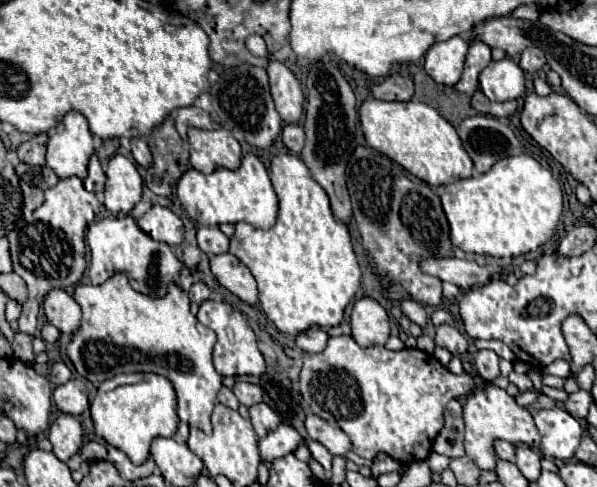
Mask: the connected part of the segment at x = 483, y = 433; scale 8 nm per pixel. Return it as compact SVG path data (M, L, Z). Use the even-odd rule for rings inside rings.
M483 385L475 391L471 391L463 403L463 421L465 421L465 455L483 471L495 471L497 457L493 443L497 439L509 441L509 443L525 443L533 451L539 451L541 435L537 431L537 425L531 417L531 413L517 405L517 401L507 395L505 389L499 389L495 385Z

